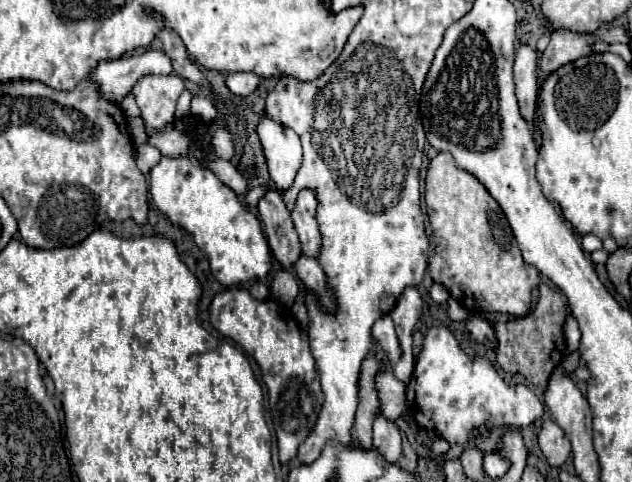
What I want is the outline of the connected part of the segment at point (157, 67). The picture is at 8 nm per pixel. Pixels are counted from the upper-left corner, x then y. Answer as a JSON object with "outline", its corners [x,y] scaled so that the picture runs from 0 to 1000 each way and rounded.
{"outline":[[[231,104],[206,120],[161,124],[142,154],[142,166],[152,174],[158,203],[190,216],[212,170],[231,154],[272,154],[269,120],[253,104]]]}

